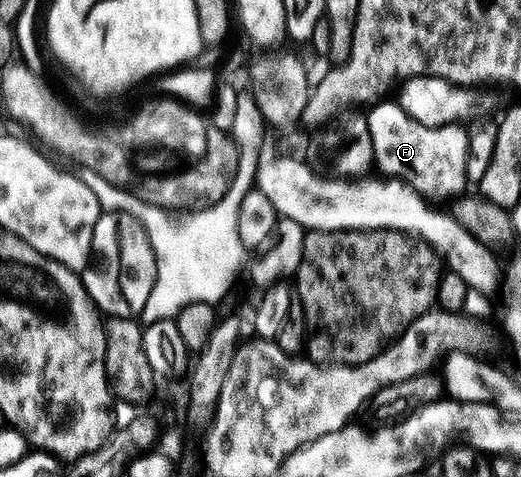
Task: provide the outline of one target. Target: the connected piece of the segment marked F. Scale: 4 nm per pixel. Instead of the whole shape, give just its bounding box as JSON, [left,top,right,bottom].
[366,100,469,200]

